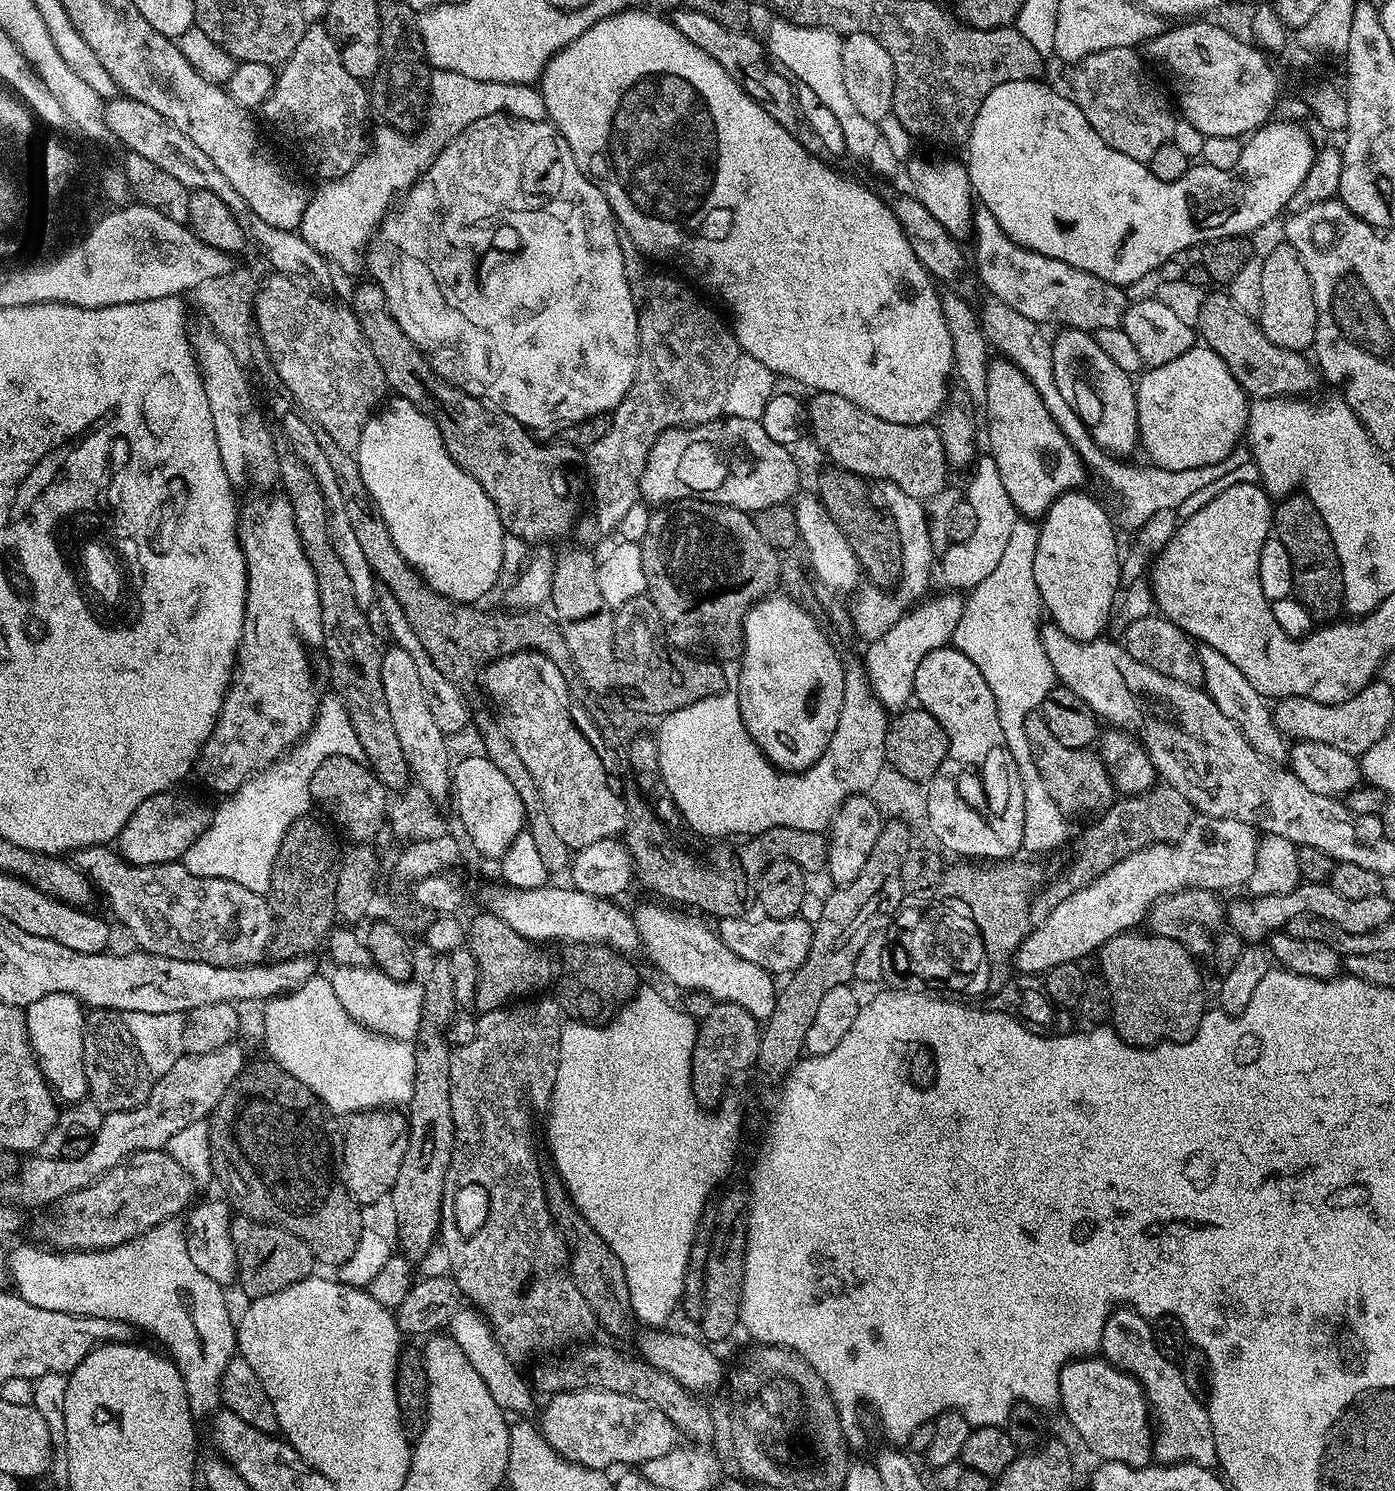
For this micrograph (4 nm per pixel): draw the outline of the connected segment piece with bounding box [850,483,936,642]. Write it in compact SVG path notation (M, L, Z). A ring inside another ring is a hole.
M885 483L881 488L881 503L885 511L895 518L895 526L899 534L900 557L902 558L902 570L900 581L891 592L885 592L877 585L868 584L856 598L850 608L850 620L853 631L860 634L866 641L871 642L884 637L896 622L903 617L920 599L923 599L929 584L930 576L934 574L936 553L930 542L930 530L928 524L927 507L923 501L911 498L898 486Z

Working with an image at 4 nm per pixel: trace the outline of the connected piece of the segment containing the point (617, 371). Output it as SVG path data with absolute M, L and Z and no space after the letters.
M497 114L487 116L470 126L466 126L466 130L462 130L462 134L458 134L458 138L451 140L438 154L438 158L434 158L432 165L416 179L416 183L403 193L398 207L389 211L388 215L381 220L375 236L372 237L366 249L366 268L368 264L368 272L372 275L369 277L382 290L382 294L386 294L390 314L398 322L398 326L402 326L406 338L410 338L410 342L417 344L420 351L431 360L436 375L447 380L453 388L460 388L466 394L470 394L475 400L483 400L485 404L496 411L505 412L507 416L514 418L529 430L537 430L536 428L550 430L553 421L576 420L576 417L586 416L588 413L600 411L601 408L607 408L609 404L615 404L620 395L626 394L630 390L630 386L634 382L634 374L638 370L638 358L640 357L640 313L638 311L638 300L636 304L635 298L632 297L633 285L626 282L626 270L622 266L620 238L621 233L618 231L611 206L606 202L602 190L598 190L596 183L585 176L583 170L578 166L578 162L574 162L574 154L570 154L570 146L566 142L566 138L562 138L560 131L547 119L519 120L507 114Z

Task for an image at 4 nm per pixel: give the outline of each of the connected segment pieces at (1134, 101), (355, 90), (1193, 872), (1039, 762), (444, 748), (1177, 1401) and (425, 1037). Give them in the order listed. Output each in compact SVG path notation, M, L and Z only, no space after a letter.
M1111 48L1077 60L1071 69L1070 95L1106 146L1118 150L1118 154L1126 154L1126 158L1146 162L1154 158L1158 146L1171 141L1178 116L1165 89L1160 89L1144 69L1145 61L1142 56L1140 61L1138 53L1136 48Z
M309 23L302 34L302 42L294 46L294 54L279 69L276 84L262 105L264 120L317 172L321 181L327 182L342 178L370 150L370 92L358 78L354 78L342 66L340 47L328 33L323 23Z
M1197 815L1190 822L1186 834L1182 834L1182 838L1171 844L1151 844L1149 848L1130 854L1114 866L1110 866L1106 874L1102 874L1085 888L1070 894L1070 898L1058 902L1058 906L1054 906L1048 917L1041 924L1035 925L1028 937L1020 944L1014 957L1015 971L1043 974L1054 966L1070 964L1094 950L1104 937L1111 936L1112 932L1119 931L1125 924L1139 919L1142 911L1176 892L1201 888L1207 892L1220 894L1223 893L1223 888L1236 888L1239 884L1240 887L1247 885L1250 874L1254 874L1254 858L1259 845L1257 829L1251 824L1229 816Z
M1034 711L1026 718L1026 742L1030 742L1030 754L1034 758L1034 766L1038 766L1038 774L1042 774L1042 782L1046 782L1046 790L1050 790L1050 798L1054 798L1054 806L1062 810L1066 818L1077 816L1083 822L1091 822L1106 814L1112 805L1108 803L1108 786L1112 783L1112 775L1105 767L1103 759L1095 756L1095 751L1086 748L1062 746L1058 738L1046 726L1046 718L1039 711Z
M397 646L385 647L382 652L382 686L386 690L386 706L390 706L390 718L394 722L394 731L398 734L398 742L402 742L402 754L406 754L408 771L411 779L417 785L426 790L426 793L435 802L448 800L452 795L452 769L453 761L448 761L448 744L446 733L438 730L426 707L426 698L422 695L422 682L418 678L418 666L414 666L414 658L406 654L406 650Z
M1121 1306L1111 1312L1102 1330L1100 1352L1103 1359L1110 1361L1115 1368L1128 1372L1144 1391L1155 1420L1153 1457L1161 1464L1187 1462L1201 1464L1203 1468L1212 1468L1217 1463L1216 1447L1205 1401L1190 1394L1190 1386L1186 1386L1183 1371L1168 1361L1171 1359L1161 1351L1158 1336L1152 1333L1148 1324L1151 1323L1134 1308Z
M440 958L436 965L428 972L428 981L423 981L424 997L422 998L422 1018L420 1019L420 1032L418 1035L419 1047L416 1048L416 1081L412 1098L407 1105L408 1122L408 1149L402 1158L402 1166L398 1170L398 1178L394 1182L390 1193L392 1208L396 1211L396 1220L400 1223L400 1248L408 1260L417 1262L432 1248L432 1239L437 1239L441 1225L440 1202L444 1194L444 1179L447 1178L447 1168L452 1161L452 1146L454 1140L454 1118L450 1114L450 1058L453 1049L448 1048L444 1041L444 1027L448 1019L458 1012L458 976L452 973L447 959Z

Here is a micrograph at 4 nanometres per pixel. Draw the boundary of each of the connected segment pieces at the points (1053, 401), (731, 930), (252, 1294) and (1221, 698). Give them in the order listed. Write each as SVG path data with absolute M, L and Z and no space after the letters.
M989 299L987 303L988 305L984 309L979 309L978 315L989 345L995 351L997 348L1000 351L997 353L1020 367L1022 374L1026 374L1026 378L1030 378L1034 390L1038 390L1046 410L1050 410L1054 423L1061 428L1069 440L1079 441L1080 432L1082 436L1082 425L1079 418L1076 417L1076 413L1072 411L1072 407L1066 402L1066 398L1062 398L1062 394L1058 390L1058 382L1054 382L1052 350L1049 337L1044 337L1045 329L1030 318L1022 318L1022 314L1018 314L1018 310L1006 306L1000 300Z
M799 915L781 920L744 920L740 916L725 916L719 921L718 935L727 948L734 950L738 958L746 958L746 962L754 962L754 966L762 966L773 974L791 974L806 962L806 954L810 954L813 925L800 920Z
M237 1215L232 1221L232 1237L238 1258L238 1288L249 1296L249 1301L255 1302L264 1296L278 1294L278 1290L286 1290L286 1286L294 1286L299 1280L313 1275L314 1257L310 1246L277 1224L266 1224L263 1220Z
M1200 644L1198 651L1200 665L1204 668L1202 687L1214 702L1214 706L1218 706L1218 710L1222 710L1222 714L1226 714L1226 718L1230 718L1230 722L1234 722L1234 726L1238 726L1238 730L1244 735L1246 742L1250 742L1250 746L1254 746L1254 750L1258 750L1260 756L1265 756L1267 760L1283 761L1290 748L1286 743L1284 733L1276 725L1276 718L1269 701L1260 696L1258 690L1254 690L1254 686L1250 686L1250 681L1244 677L1242 670L1238 670L1238 666L1234 666L1234 662L1228 661L1223 654L1218 654L1218 650Z

